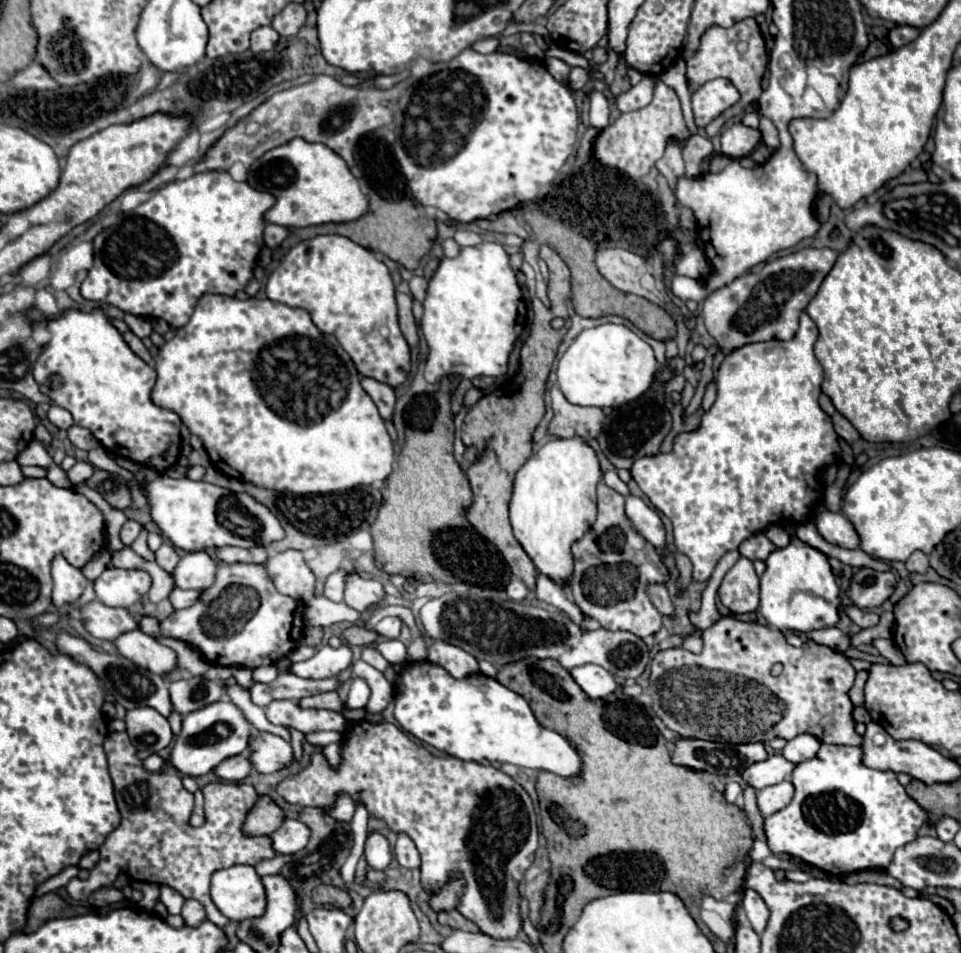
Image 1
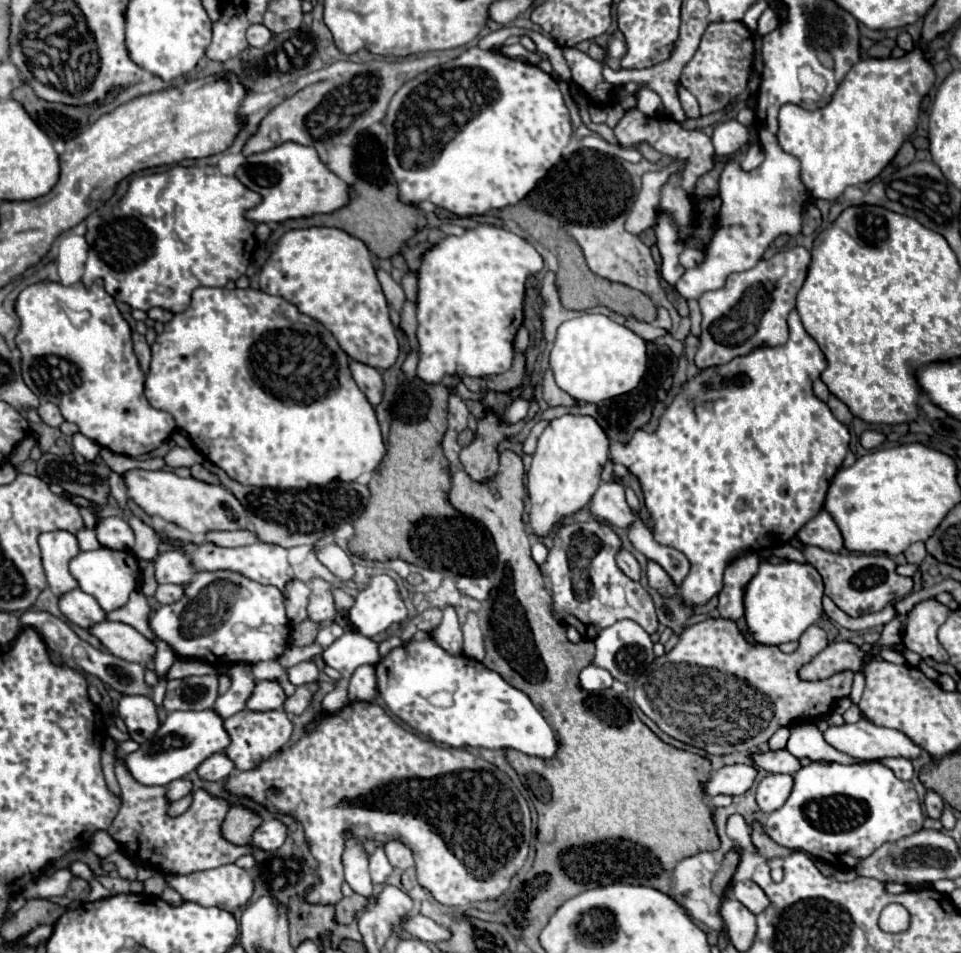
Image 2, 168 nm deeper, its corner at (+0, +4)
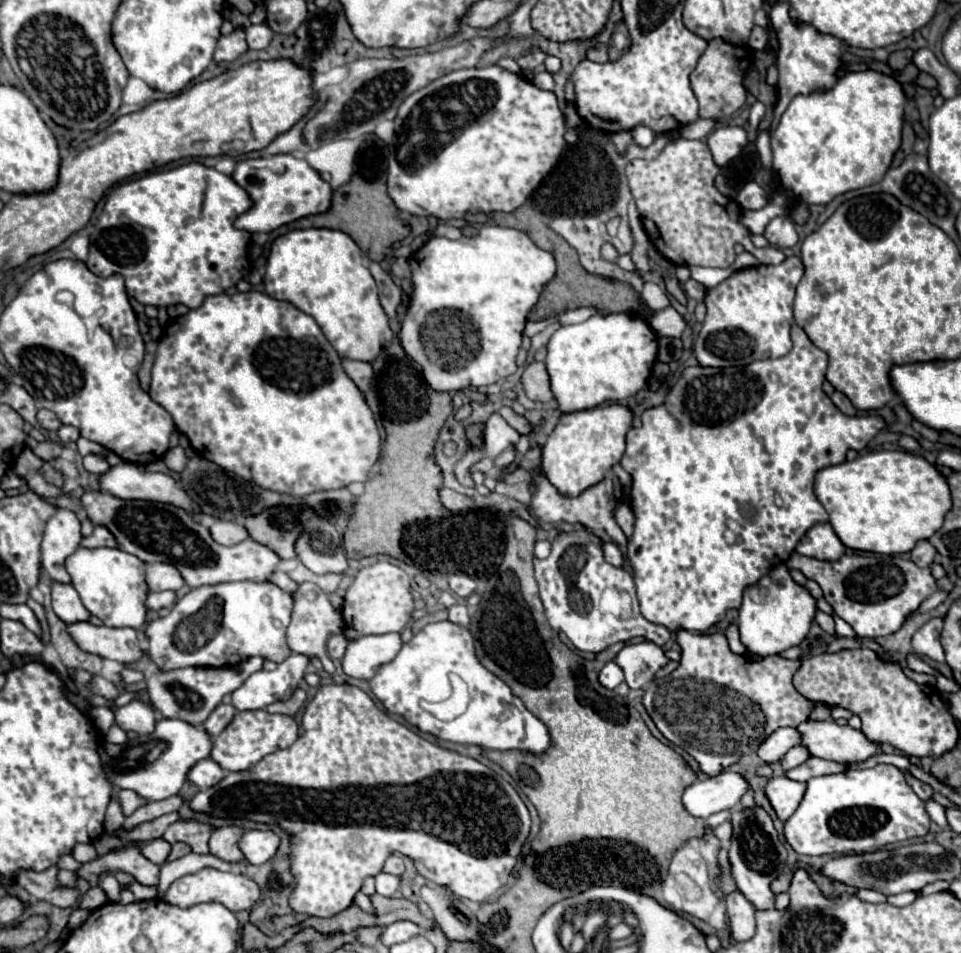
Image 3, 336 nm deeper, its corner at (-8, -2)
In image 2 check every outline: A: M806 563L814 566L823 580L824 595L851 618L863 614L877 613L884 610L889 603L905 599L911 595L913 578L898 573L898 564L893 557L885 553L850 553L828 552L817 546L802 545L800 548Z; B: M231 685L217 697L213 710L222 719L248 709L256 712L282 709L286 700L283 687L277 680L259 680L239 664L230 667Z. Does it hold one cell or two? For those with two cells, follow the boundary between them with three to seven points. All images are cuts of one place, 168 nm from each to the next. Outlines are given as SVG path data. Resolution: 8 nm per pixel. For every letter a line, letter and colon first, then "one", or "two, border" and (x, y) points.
A: one
B: two, border (255, 679), (254, 685), (247, 696), (246, 708)

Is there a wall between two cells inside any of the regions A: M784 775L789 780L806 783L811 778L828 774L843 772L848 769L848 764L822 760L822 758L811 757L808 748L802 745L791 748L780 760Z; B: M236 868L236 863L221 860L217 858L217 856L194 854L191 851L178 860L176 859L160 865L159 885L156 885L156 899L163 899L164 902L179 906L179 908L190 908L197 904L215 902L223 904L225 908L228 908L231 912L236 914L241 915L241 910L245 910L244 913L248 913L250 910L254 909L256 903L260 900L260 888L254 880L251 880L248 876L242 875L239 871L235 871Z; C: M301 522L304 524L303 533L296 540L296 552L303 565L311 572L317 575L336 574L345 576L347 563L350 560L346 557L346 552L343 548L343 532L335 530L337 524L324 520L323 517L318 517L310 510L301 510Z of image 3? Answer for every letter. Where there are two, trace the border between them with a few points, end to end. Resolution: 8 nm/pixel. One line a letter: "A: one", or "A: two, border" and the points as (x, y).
A: two, border (812, 757), (798, 765), (785, 771)
B: two, border (234, 871), (223, 871), (209, 866), (202, 867), (176, 879), (168, 887), (162, 898)
C: one

